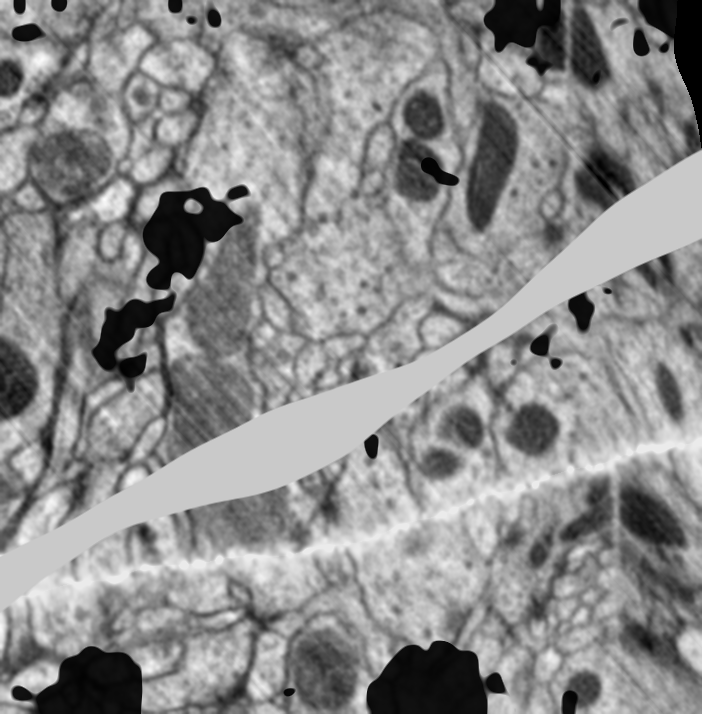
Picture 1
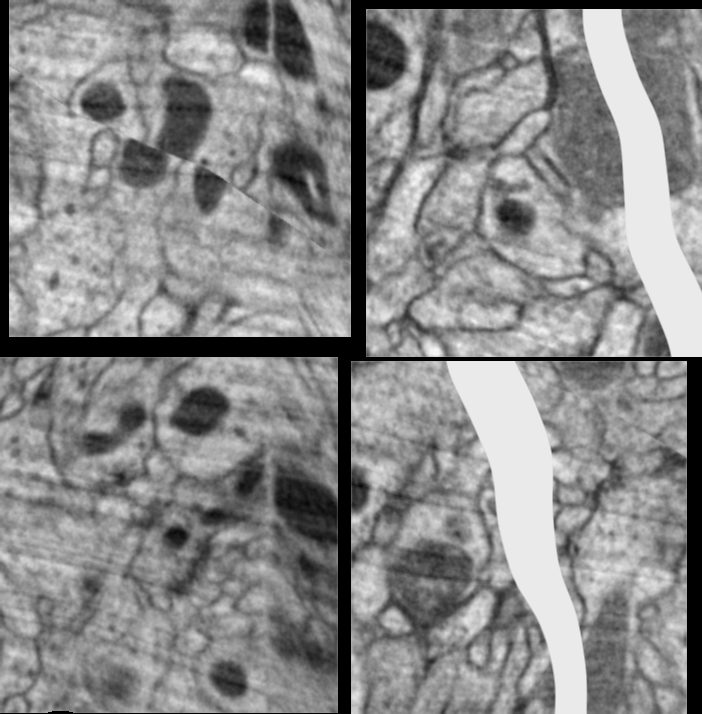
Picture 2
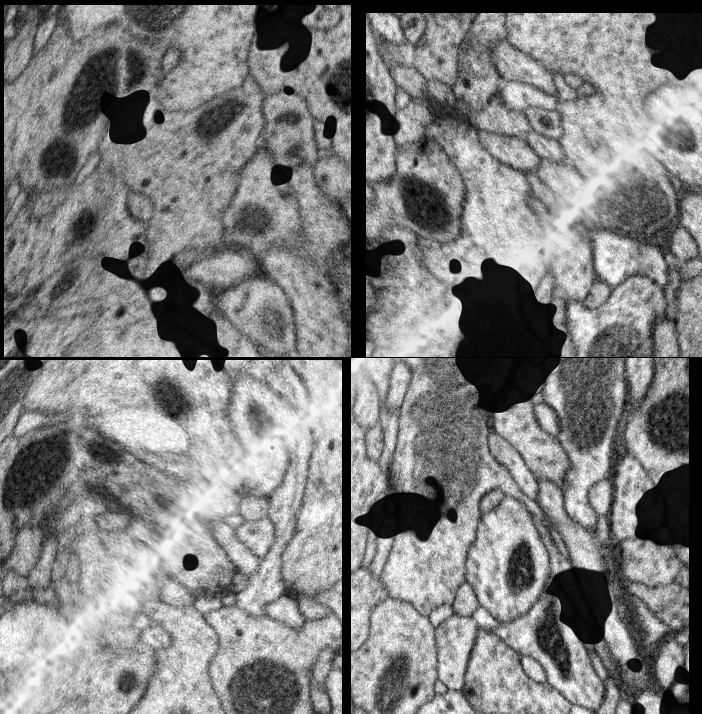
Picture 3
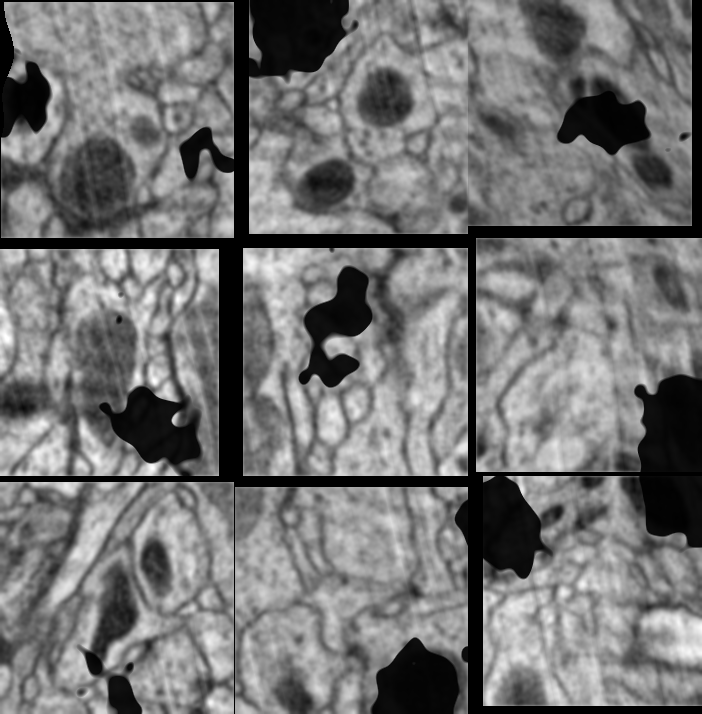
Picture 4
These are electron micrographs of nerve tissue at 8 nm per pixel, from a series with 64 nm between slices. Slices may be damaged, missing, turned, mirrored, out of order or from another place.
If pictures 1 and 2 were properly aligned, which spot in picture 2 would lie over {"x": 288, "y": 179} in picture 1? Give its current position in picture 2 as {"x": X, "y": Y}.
{"x": 22, "y": 184}

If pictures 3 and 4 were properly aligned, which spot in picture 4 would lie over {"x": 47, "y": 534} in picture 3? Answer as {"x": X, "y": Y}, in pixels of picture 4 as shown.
{"x": 645, "y": 550}

